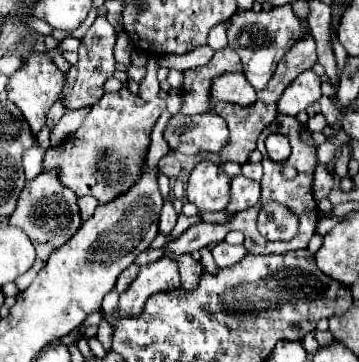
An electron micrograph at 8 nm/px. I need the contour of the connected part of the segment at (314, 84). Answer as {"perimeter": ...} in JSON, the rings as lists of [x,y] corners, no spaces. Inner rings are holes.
{"perimeter":[[[306,69],[304,73],[300,73],[278,99],[278,111],[292,117],[298,115],[300,111],[306,111],[322,97],[320,83],[322,83],[320,77],[312,69]]]}

